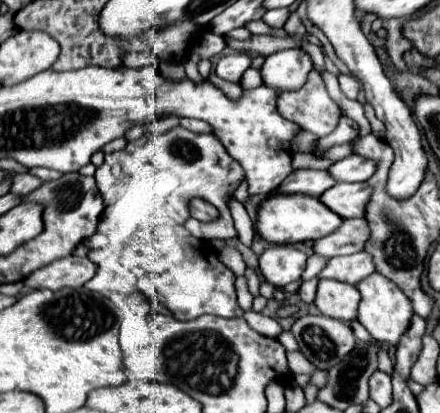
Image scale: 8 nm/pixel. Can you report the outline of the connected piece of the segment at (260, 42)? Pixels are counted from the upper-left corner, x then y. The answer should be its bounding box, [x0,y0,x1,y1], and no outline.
[225,36,299,56]

